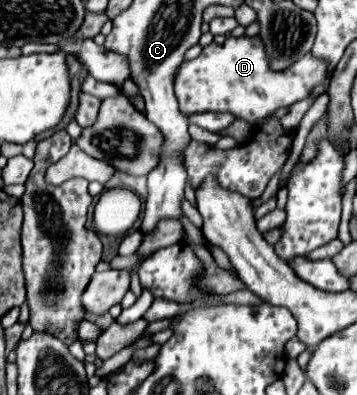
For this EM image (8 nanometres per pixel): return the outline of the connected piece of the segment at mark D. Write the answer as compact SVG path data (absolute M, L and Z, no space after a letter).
M227 38L223 46L211 42L195 60L185 60L177 72L173 90L179 100L179 110L185 116L201 112L231 112L237 118L253 124L259 118L273 114L277 108L291 106L305 100L311 88L323 82L327 74L327 62L307 54L299 58L291 68L273 72L269 68L263 42L255 38Z

